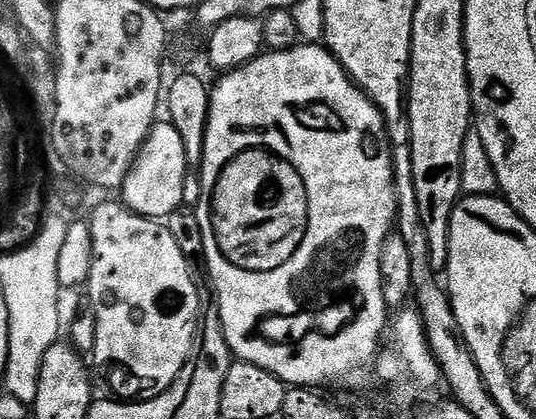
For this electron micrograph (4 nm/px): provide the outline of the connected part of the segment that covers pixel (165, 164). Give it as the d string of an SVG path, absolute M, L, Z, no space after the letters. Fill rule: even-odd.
M156 123L152 128L149 138L143 143L142 150L137 154L129 174L125 178L121 189L122 203L129 211L135 212L138 216L147 216L150 220L162 221L164 218L172 216L184 207L183 195L187 192L187 144L183 141L183 136L179 133L179 128L175 124Z

